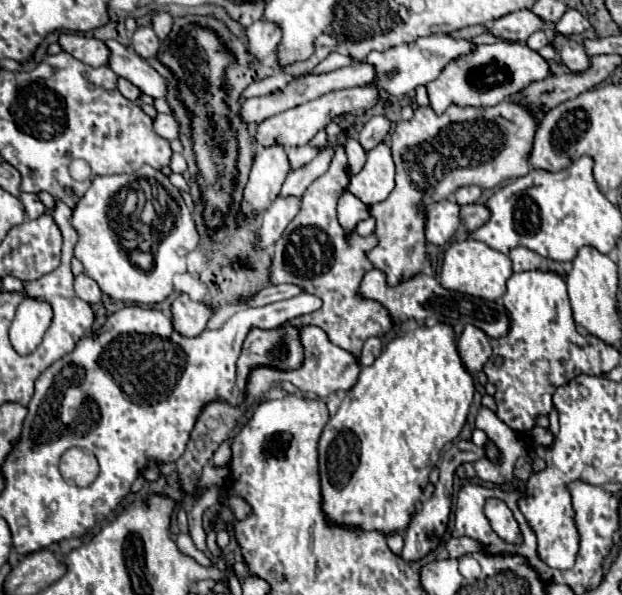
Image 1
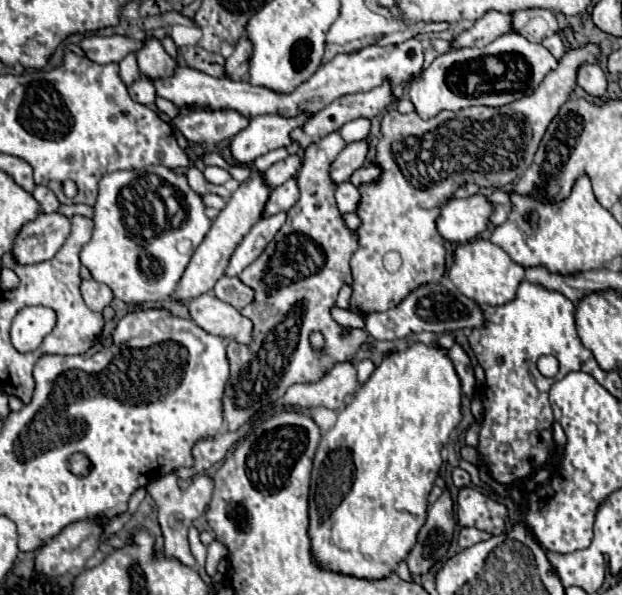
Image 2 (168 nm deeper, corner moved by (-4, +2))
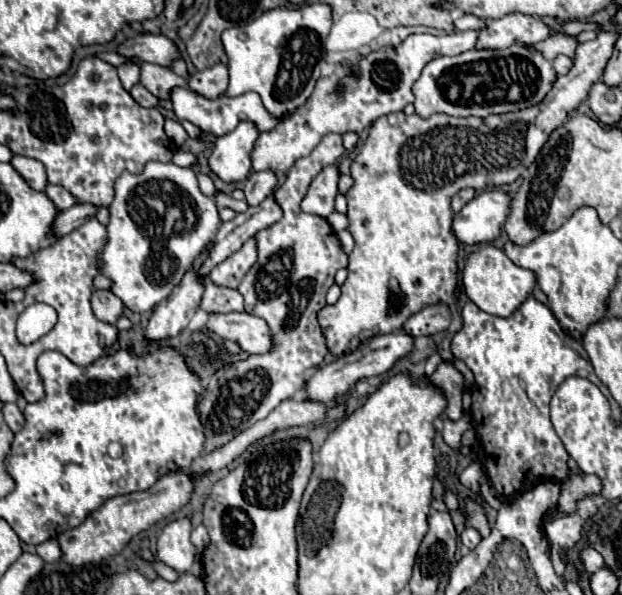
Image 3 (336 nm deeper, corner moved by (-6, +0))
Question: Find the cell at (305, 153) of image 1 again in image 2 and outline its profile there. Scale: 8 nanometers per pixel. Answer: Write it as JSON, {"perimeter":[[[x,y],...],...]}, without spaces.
{"perimeter":[[[289,155],[285,161],[277,161],[273,163],[267,171],[259,171],[265,185],[269,185],[269,189],[279,187],[281,183],[285,183],[289,177],[293,177],[301,167],[301,159],[297,155]]]}

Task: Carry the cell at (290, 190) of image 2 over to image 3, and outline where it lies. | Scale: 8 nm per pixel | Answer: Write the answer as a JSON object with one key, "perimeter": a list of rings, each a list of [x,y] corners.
{"perimeter":[[[267,197],[257,207],[249,207],[247,211],[237,213],[233,221],[227,221],[221,225],[217,237],[213,239],[211,255],[209,255],[207,263],[203,263],[199,273],[207,275],[215,265],[219,265],[231,253],[235,253],[249,237],[271,227],[281,217],[283,217],[283,209],[275,201],[275,197]]]}

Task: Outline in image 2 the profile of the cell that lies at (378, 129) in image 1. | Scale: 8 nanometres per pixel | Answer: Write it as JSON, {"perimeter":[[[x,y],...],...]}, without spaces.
{"perimeter":[[[357,141],[357,143],[351,143],[347,145],[333,161],[333,165],[329,167],[329,177],[335,185],[343,183],[343,181],[349,181],[351,173],[355,169],[359,169],[367,157],[367,141]]]}

